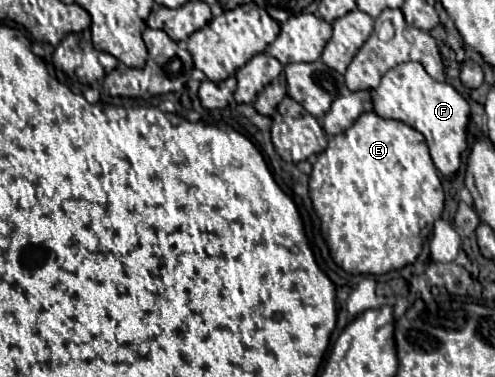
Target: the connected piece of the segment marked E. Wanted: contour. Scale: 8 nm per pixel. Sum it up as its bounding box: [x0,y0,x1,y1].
[309,112,443,276]

